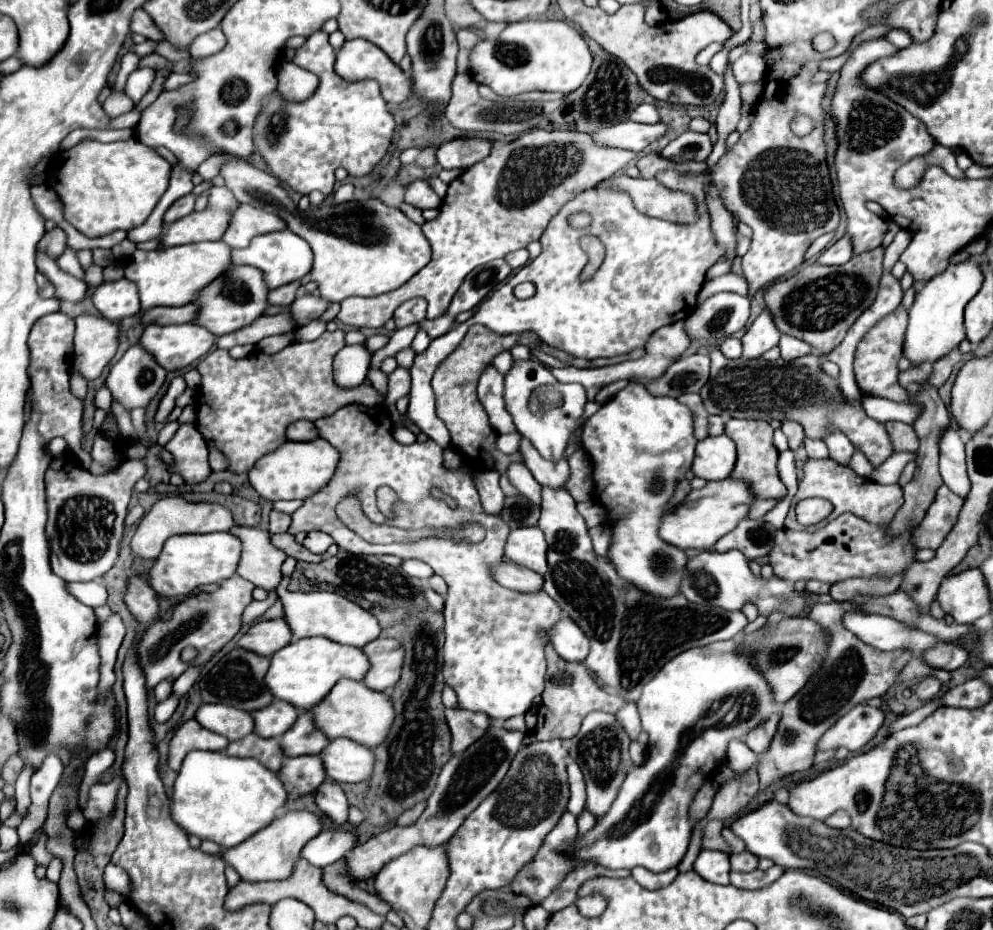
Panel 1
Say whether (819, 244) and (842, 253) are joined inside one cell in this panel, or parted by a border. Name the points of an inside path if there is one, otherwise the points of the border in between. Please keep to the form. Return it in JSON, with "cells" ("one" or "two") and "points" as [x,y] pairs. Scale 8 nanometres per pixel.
{"cells":"two","points":[[815,259],[837,237]]}

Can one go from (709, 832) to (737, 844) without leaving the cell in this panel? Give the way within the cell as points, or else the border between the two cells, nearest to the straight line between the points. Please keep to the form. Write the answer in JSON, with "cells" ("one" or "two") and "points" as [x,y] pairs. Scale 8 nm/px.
{"cells":"two","points":[[724,826],[721,834],[723,835],[723,838],[731,845],[732,852],[730,854]]}

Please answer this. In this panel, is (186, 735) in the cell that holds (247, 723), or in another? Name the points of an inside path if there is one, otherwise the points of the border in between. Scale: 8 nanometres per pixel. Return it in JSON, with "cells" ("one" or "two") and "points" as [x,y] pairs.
{"cells":"two","points":[[195,718],[205,728],[215,731],[218,735],[227,737],[231,742]]}

